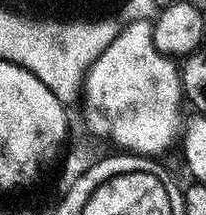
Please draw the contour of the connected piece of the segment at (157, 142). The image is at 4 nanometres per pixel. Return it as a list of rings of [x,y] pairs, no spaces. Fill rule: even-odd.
[[[150,21],[129,22],[119,35],[97,56],[84,79],[83,98],[97,106],[113,106],[127,110],[131,118],[147,118],[147,128],[153,128],[153,148],[161,148],[161,156],[180,141],[185,130],[183,106],[185,95],[180,67],[176,59],[157,48],[155,32]],[[127,106],[127,108],[125,108]],[[143,114],[143,116],[141,116]]]

